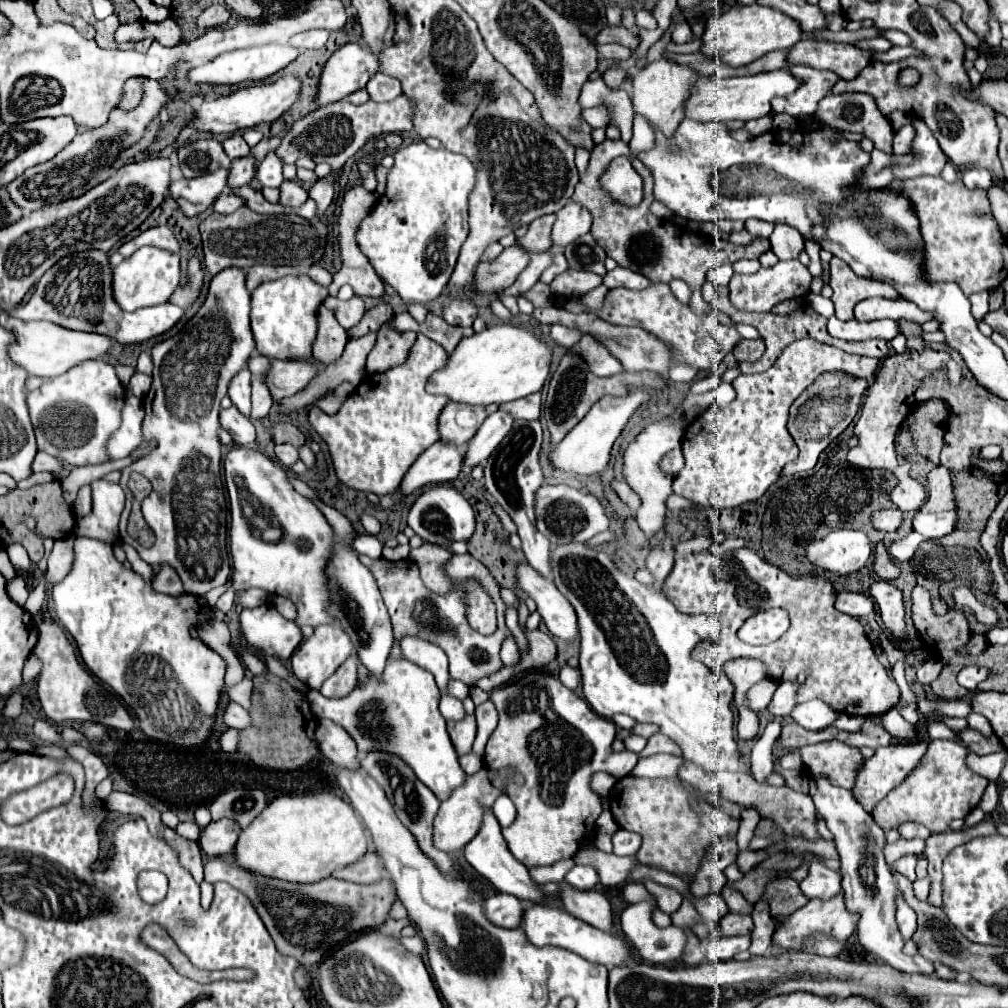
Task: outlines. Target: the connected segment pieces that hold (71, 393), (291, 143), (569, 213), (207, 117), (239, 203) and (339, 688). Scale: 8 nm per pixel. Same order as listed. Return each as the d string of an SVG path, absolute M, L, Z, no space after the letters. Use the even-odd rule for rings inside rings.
M87 361L69 369L27 395L37 445L41 451L67 461L69 465L99 465L107 461L105 445L109 435L121 423L125 389L117 379L115 365L105 361Z
M399 95L387 103L367 101L353 105L349 101L337 101L313 111L293 125L293 133L285 133L279 149L275 151L283 163L295 163L301 155L309 155L315 163L329 163L331 173L337 173L347 157L351 157L367 139L383 133L413 133L413 99Z
M569 201L557 213L557 221L553 227L553 243L565 247L565 245L573 243L577 237L589 233L591 225L593 225L593 217L589 215L589 211L585 211L585 207L581 207L581 203Z
M283 75L273 83L239 87L237 91L233 91L227 97L221 97L221 99L215 99L215 101L203 101L199 105L199 109L195 109L195 117L197 117L195 125L201 133L231 135L235 131L255 127L263 121L271 123L271 121L277 121L285 111L289 111L289 107L293 107L297 103L299 91L301 91L301 81L295 75Z
M223 191L223 193L215 199L213 209L215 209L217 213L227 215L227 213L237 211L237 209L239 209L239 207L243 207L243 205L245 205L245 201L243 201L243 199L239 199L237 195L233 195L233 193L229 193L229 191Z
M349 657L319 689L325 697L343 697L353 691L357 685L357 657Z

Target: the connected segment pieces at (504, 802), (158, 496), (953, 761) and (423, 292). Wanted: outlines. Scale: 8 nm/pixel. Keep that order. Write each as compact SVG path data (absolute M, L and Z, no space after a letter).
M501 795L501 797L495 801L495 805L493 805L493 813L495 813L499 825L505 829L505 827L509 827L509 825L513 823L513 819L515 819L515 805L511 803L511 799L509 799L507 795Z
M229 267L217 273L211 283L205 297L205 303L199 307L199 311L185 323L181 333L159 341L153 345L151 357L153 357L153 383L149 393L143 397L145 407L145 421L143 421L143 441L155 441L157 445L137 459L133 465L123 469L121 475L121 487L127 487L129 475L133 471L143 473L151 483L153 491L149 497L143 499L141 509L147 525L153 525L155 543L151 547L139 545L135 539L131 539L125 531L127 527L127 513L131 509L133 493L127 489L127 509L121 515L119 521L119 535L123 543L129 543L137 549L143 561L147 561L151 567L161 567L163 563L177 569L177 575L181 575L181 581L185 585L185 591L191 595L203 595L213 587L225 585L231 575L231 557L227 549L227 503L223 495L223 483L221 483L221 443L219 443L219 403L227 395L229 381L237 371L243 371L249 363L251 353L255 351L253 333L249 327L249 311L251 311L251 291L245 283L245 269Z
M935 739L929 743L929 749L915 771L871 813L873 819L881 825L881 829L891 831L901 827L901 823L921 823L931 833L945 833L951 831L951 821L965 819L967 813L977 807L981 795L987 787L987 779L973 773L967 767L967 749L953 739Z
M423 141L399 147L393 157L395 165L387 177L387 193L377 201L369 217L363 219L357 231L357 243L373 263L377 275L389 283L405 303L429 303L443 293L459 249L469 235L469 195L477 181L477 169L463 155L449 153L447 149L431 149Z

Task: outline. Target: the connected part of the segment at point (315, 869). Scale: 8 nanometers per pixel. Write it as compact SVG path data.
M331 791L307 795L281 795L273 799L253 823L241 831L235 845L237 863L265 877L293 883L317 883L359 861L369 845L369 835L353 807Z

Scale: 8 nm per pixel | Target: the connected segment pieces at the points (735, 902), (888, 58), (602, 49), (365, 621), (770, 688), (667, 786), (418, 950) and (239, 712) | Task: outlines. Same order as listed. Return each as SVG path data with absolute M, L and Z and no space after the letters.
M723 889L721 893L723 893L725 901L727 901L729 911L737 911L737 913L751 913L753 911L751 905L743 905L745 899L743 899L743 895L739 891L735 891L735 889Z
M891 47L891 49L885 51L885 53L877 53L875 59L883 61L883 63L891 63L891 61L899 61L899 59L911 57L911 55L915 55L915 53L917 53L917 49L913 49L913 47Z
M597 45L597 51L601 57L615 59L615 61L623 61L623 59L631 57L631 51L623 45Z
M335 535L333 553L325 567L325 579L327 579L327 591L329 591L329 601L327 601L329 615L337 619L341 629L351 637L351 643L355 647L359 661L375 675L381 675L385 661L389 657L389 651L393 647L393 641L395 641L391 619L379 595L373 573L359 561L353 545L343 545L337 539L337 535Z
M763 679L757 685L753 685L749 689L749 707L755 712L766 709L773 693L775 693L775 689L777 689L777 685L771 679Z
M627 775L627 777L619 779L615 783L615 787L611 789L609 805L611 805L611 813L613 813L613 817L621 829L635 831L643 837L643 843L637 851L637 859L643 865L657 867L657 869L663 869L667 873L689 873L689 875L693 875L697 871L701 859L705 857L709 845L721 837L735 835L737 827L739 827L739 821L733 819L731 815L723 813L719 807L715 807L705 797L705 791L695 789L693 785L685 783L679 777L673 777L673 779L639 779L639 777Z
M415 935L415 937L401 937L401 945L409 951L409 953L415 953L415 955L425 955L425 941Z
M229 701L227 709L223 713L223 721L225 721L225 725L235 727L235 729L245 729L251 723L249 713L239 703L235 703L235 701Z

